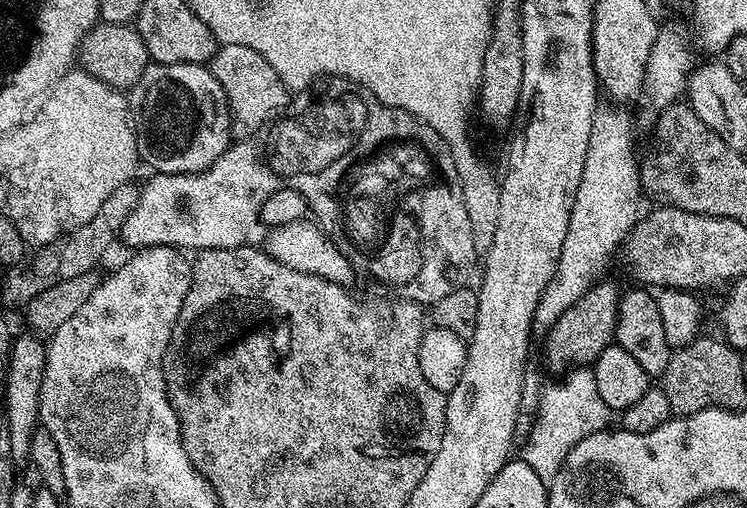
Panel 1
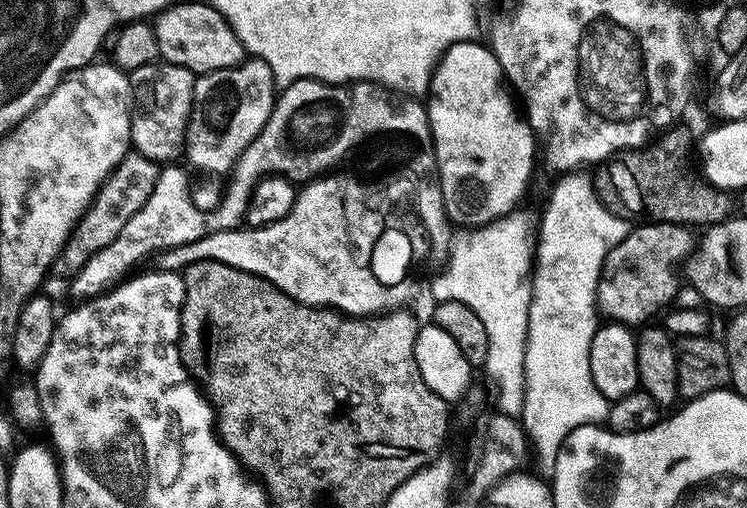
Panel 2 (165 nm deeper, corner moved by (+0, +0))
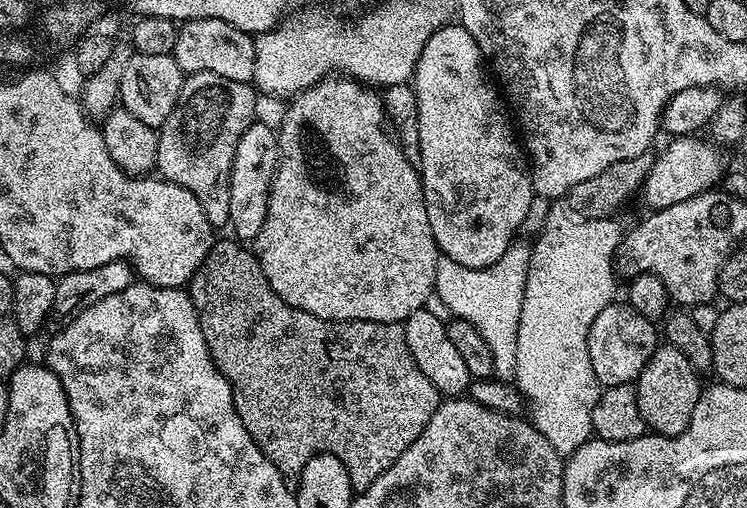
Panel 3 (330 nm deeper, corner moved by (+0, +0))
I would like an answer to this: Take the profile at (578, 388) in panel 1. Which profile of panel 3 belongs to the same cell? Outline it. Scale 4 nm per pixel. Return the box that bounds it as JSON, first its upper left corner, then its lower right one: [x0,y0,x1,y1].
[515,202,622,458]

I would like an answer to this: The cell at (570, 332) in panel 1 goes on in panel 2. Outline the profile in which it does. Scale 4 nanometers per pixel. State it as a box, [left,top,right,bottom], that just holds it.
[596,222,694,326]

